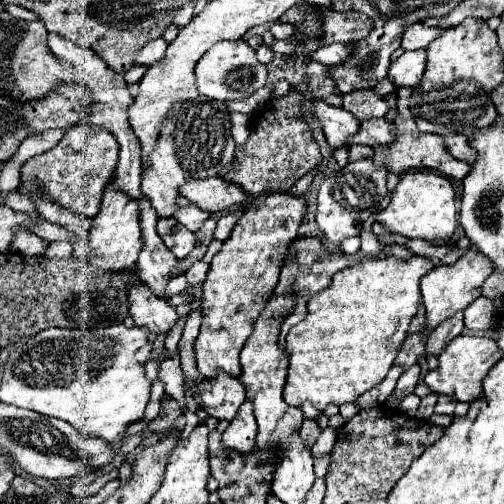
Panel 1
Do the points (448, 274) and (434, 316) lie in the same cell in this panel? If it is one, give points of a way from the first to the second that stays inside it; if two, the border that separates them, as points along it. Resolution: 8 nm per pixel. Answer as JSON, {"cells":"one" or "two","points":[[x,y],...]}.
{"cells":"one","points":[[445,297]]}

